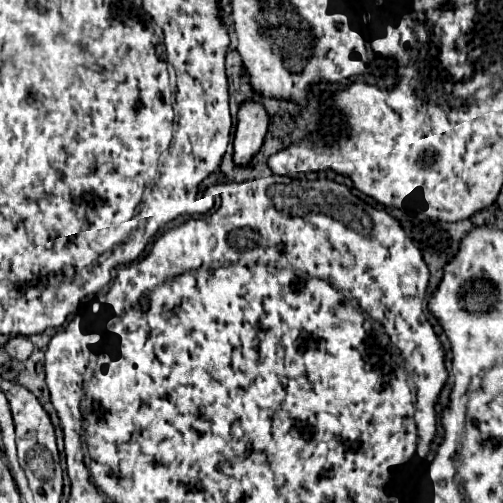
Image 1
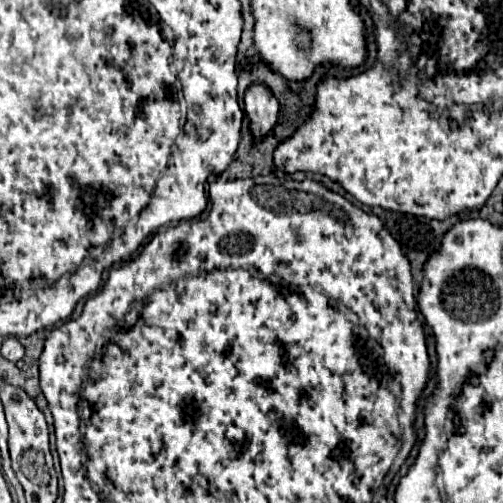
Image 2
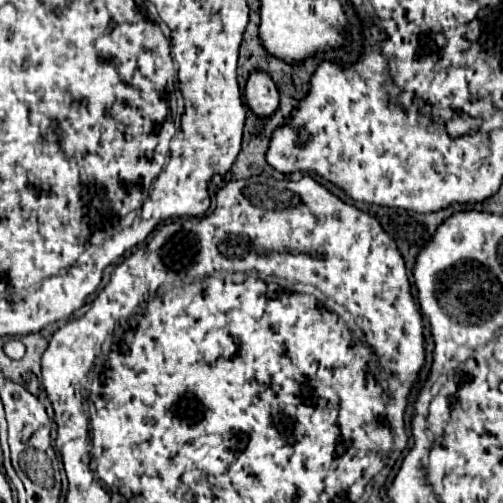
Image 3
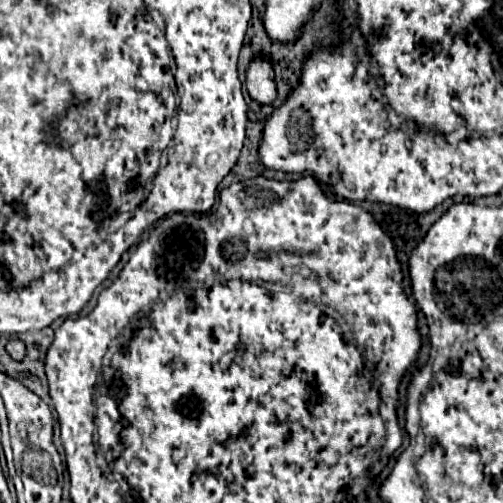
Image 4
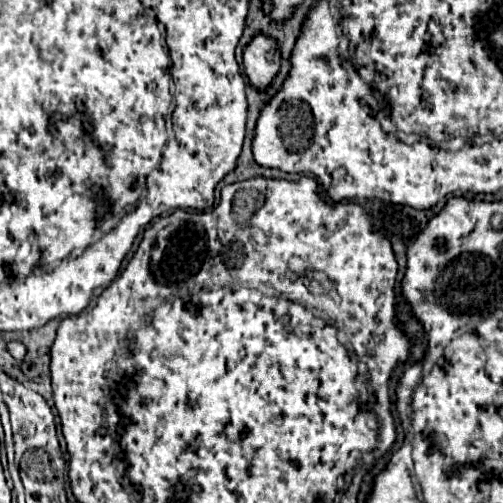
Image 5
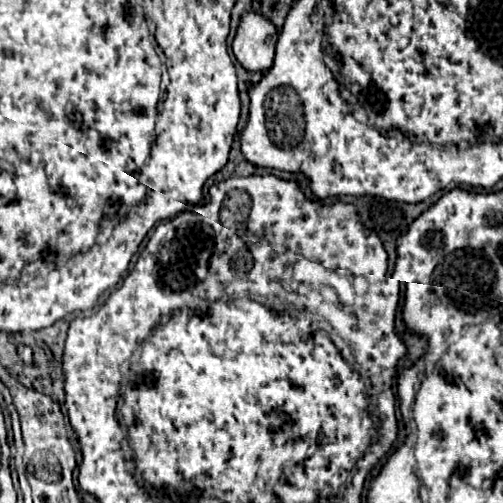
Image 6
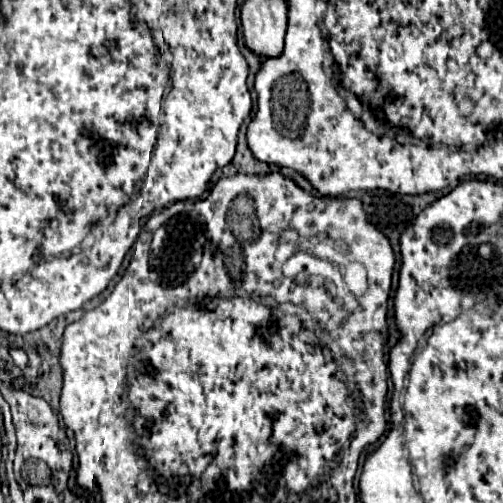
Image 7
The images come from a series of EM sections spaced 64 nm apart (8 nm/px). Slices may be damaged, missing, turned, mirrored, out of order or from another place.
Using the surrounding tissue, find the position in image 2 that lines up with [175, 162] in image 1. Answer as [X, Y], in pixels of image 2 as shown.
[184, 159]

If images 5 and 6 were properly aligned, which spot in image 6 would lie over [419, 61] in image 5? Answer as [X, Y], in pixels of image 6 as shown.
[412, 58]

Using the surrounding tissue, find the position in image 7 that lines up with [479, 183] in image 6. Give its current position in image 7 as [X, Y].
[487, 178]

